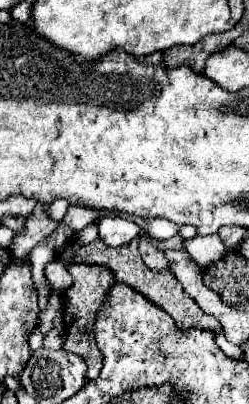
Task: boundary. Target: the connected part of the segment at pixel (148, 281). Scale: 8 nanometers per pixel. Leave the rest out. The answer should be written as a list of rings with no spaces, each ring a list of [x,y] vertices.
[[[70,238],[62,248],[60,248],[60,258],[62,262],[70,264],[70,262],[90,262],[90,264],[104,264],[108,266],[116,280],[122,282],[122,284],[128,284],[132,288],[136,288],[138,292],[142,292],[144,296],[148,296],[148,300],[152,300],[154,304],[158,304],[160,308],[164,308],[176,322],[176,328],[180,328],[180,332],[186,332],[190,328],[204,328],[204,330],[210,330],[214,334],[220,334],[222,328],[220,328],[220,322],[214,318],[214,316],[208,316],[206,312],[200,310],[200,306],[180,288],[180,282],[174,278],[172,272],[164,272],[164,274],[158,274],[154,270],[150,270],[142,258],[140,258],[140,252],[138,252],[138,238],[134,238],[130,244],[124,244],[120,248],[112,248],[112,246],[106,246],[100,238],[82,246],[78,244],[74,238]]]

